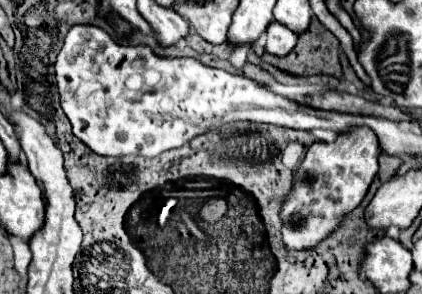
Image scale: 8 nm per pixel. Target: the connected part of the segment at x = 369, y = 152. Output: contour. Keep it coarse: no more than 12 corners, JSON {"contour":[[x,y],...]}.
{"contour":[[373,130],[315,142],[281,210],[287,248],[313,248],[379,170]]}

